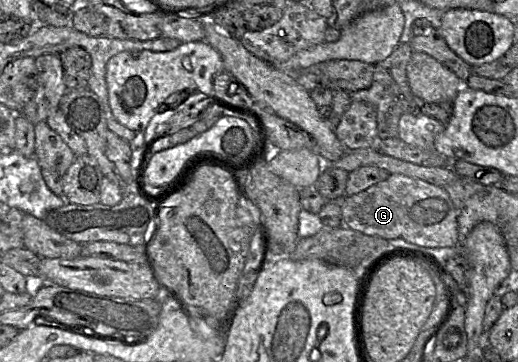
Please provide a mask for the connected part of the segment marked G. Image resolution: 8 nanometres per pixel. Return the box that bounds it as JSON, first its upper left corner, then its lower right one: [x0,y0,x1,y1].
[340,174,459,247]

